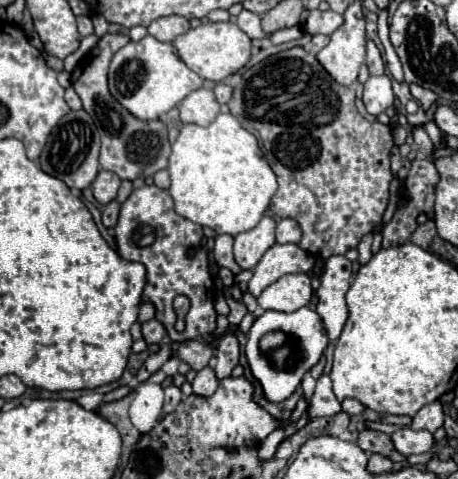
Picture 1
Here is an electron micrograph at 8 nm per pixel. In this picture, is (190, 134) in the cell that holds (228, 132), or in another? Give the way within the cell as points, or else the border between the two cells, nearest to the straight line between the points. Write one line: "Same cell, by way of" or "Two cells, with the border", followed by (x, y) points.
Same cell, by way of (210, 141)

